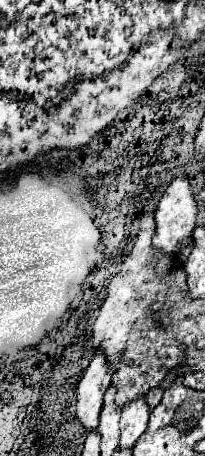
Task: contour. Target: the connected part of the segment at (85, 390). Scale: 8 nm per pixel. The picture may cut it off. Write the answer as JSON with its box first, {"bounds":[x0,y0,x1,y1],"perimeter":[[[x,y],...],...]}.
{"bounds":[76,349,116,431],"perimeter":[[[100,349],[92,363],[88,365],[84,377],[78,383],[78,405],[76,419],[86,427],[86,431],[94,431],[98,427],[98,415],[102,409],[102,397],[106,387],[112,383],[112,375],[116,367],[108,367],[108,357]]]}

